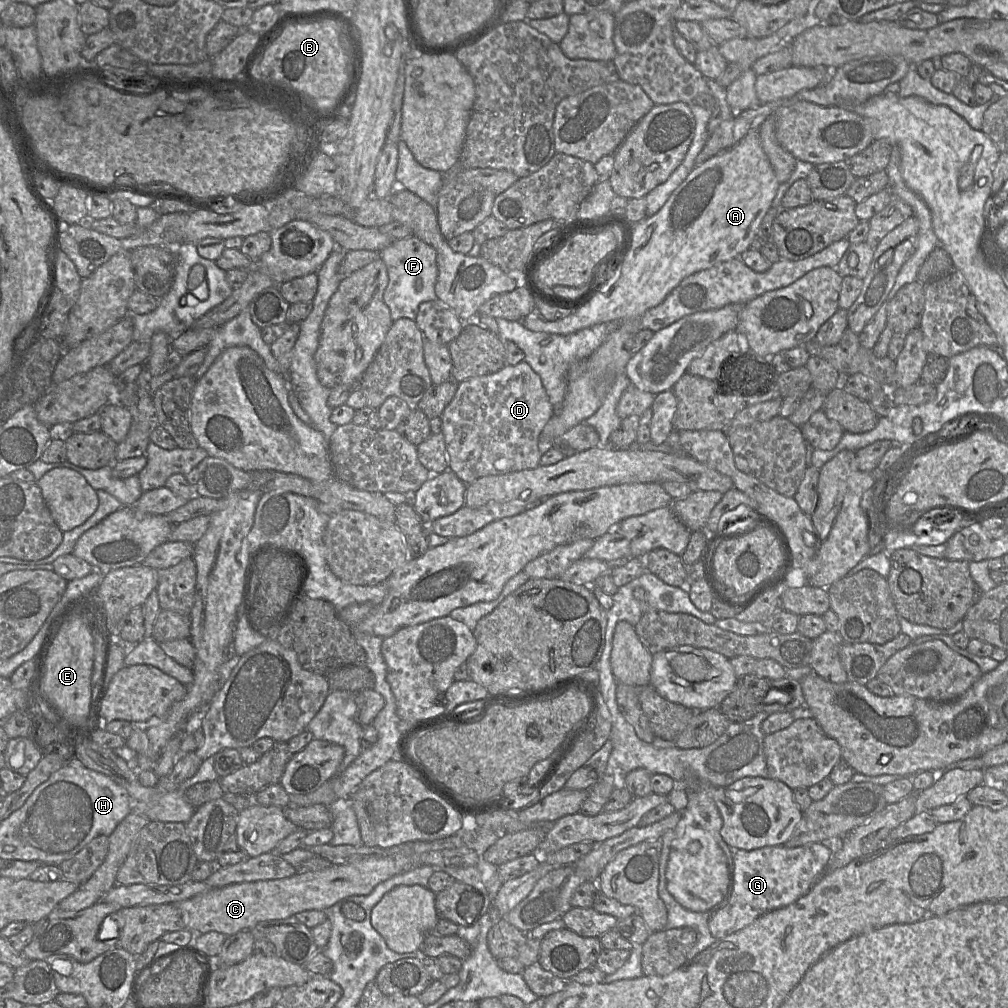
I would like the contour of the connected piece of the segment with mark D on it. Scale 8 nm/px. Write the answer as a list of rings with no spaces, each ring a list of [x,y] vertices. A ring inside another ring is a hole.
[[[525,361],[458,383],[453,399],[440,416],[448,470],[470,484],[484,476],[540,466],[539,437],[554,413],[541,378]]]

